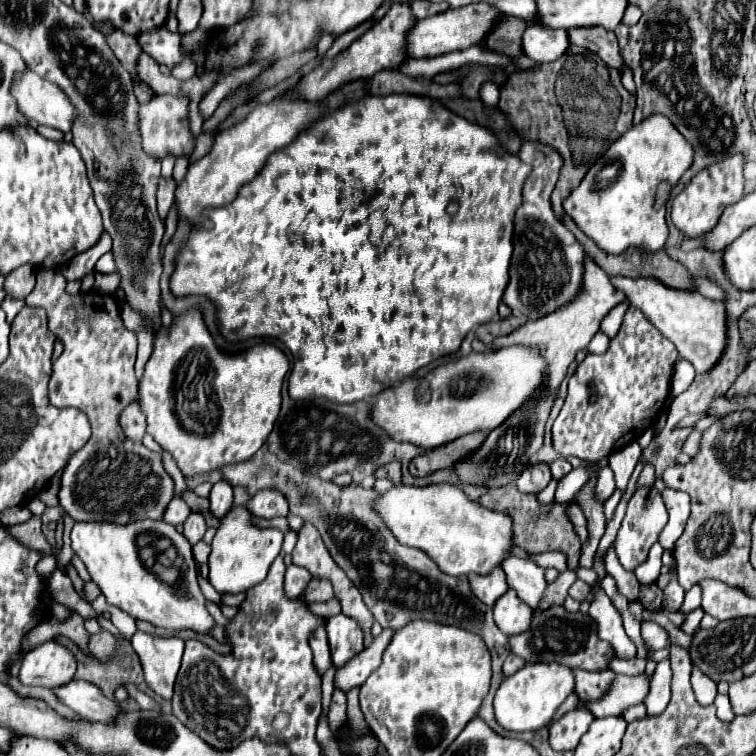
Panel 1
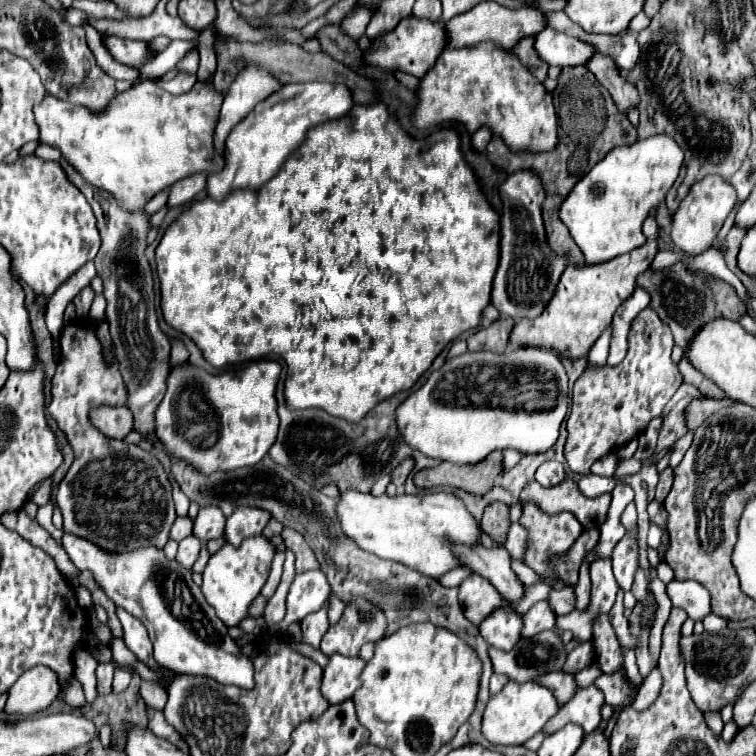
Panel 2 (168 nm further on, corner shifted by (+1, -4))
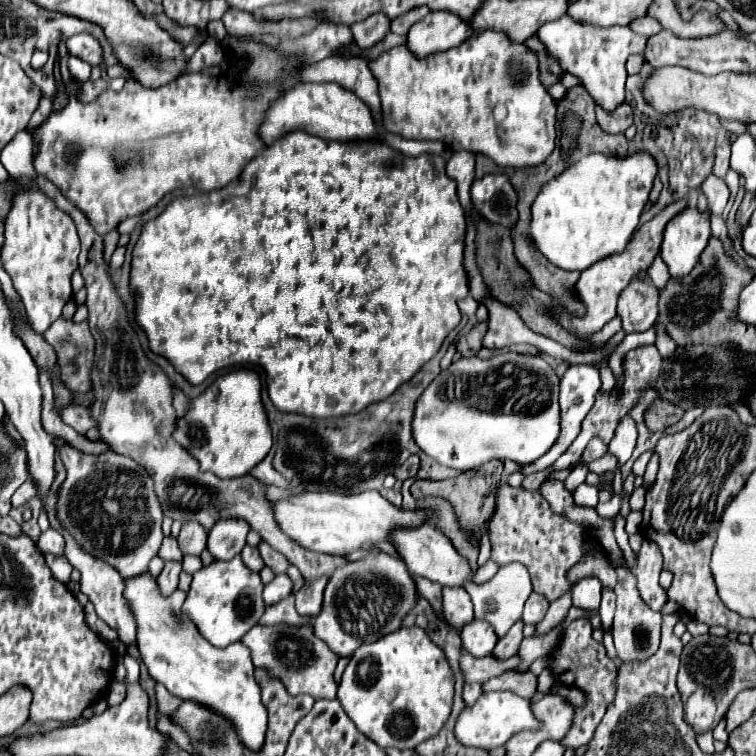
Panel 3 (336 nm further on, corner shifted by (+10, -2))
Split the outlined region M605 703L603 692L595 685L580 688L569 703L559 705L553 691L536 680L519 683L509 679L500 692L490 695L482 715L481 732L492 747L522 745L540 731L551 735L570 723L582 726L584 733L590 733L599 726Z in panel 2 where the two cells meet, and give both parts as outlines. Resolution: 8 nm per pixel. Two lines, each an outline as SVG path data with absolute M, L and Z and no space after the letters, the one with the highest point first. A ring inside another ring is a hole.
M509 679L502 690L490 695L482 715L481 732L492 747L496 745L522 745L534 734L542 731L547 721L560 708L553 691L537 683L536 680L519 683Z
M597 686L580 688L569 703L560 705L557 714L547 721L542 731L551 735L566 724L574 723L582 726L584 733L590 733L599 726L605 703L604 694Z

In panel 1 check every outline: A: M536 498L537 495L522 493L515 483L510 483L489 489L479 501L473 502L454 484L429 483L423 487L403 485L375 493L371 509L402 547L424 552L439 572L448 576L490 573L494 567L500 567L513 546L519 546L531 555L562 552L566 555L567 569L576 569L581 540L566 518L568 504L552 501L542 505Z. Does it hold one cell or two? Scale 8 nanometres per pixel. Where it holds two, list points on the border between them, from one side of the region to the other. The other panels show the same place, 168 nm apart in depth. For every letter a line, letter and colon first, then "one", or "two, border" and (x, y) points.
A: two, border (479, 501), (480, 504), (488, 509), (502, 511), (509, 517), (513, 545)

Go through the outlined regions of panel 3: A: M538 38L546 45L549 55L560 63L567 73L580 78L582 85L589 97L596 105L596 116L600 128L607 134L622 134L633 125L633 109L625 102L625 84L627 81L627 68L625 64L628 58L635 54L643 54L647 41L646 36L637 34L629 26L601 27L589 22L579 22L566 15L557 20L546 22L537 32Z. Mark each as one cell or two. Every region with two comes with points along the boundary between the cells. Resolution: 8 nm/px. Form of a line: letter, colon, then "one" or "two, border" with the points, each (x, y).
A: two, border (624, 102), (620, 103), (610, 112), (598, 107), (596, 108)

